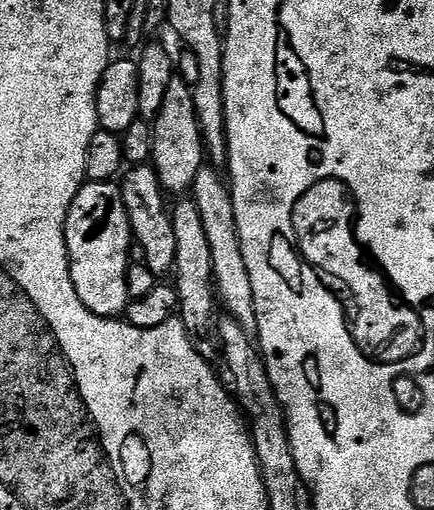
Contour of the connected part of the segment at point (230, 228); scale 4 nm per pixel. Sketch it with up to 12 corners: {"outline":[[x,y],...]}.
{"outline":[[203,166],[191,188],[212,251],[215,291],[249,335],[255,298],[229,185]]}

